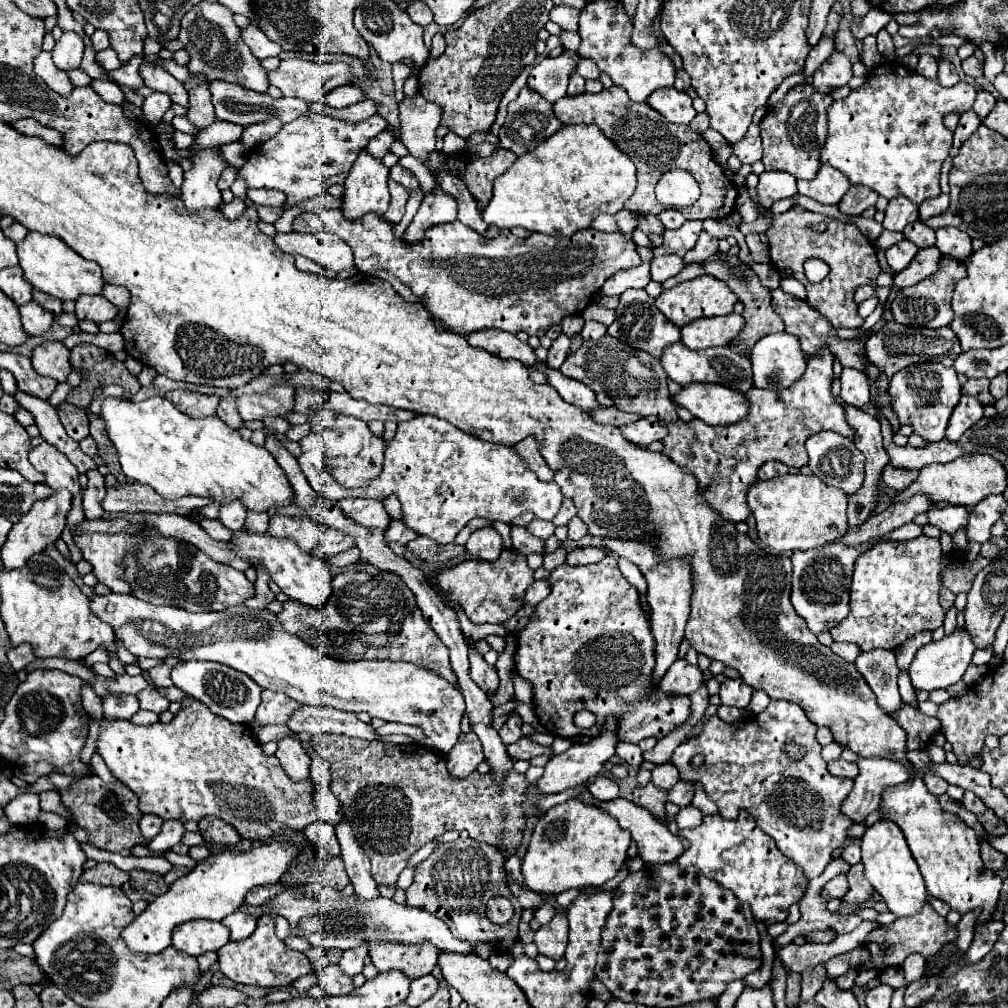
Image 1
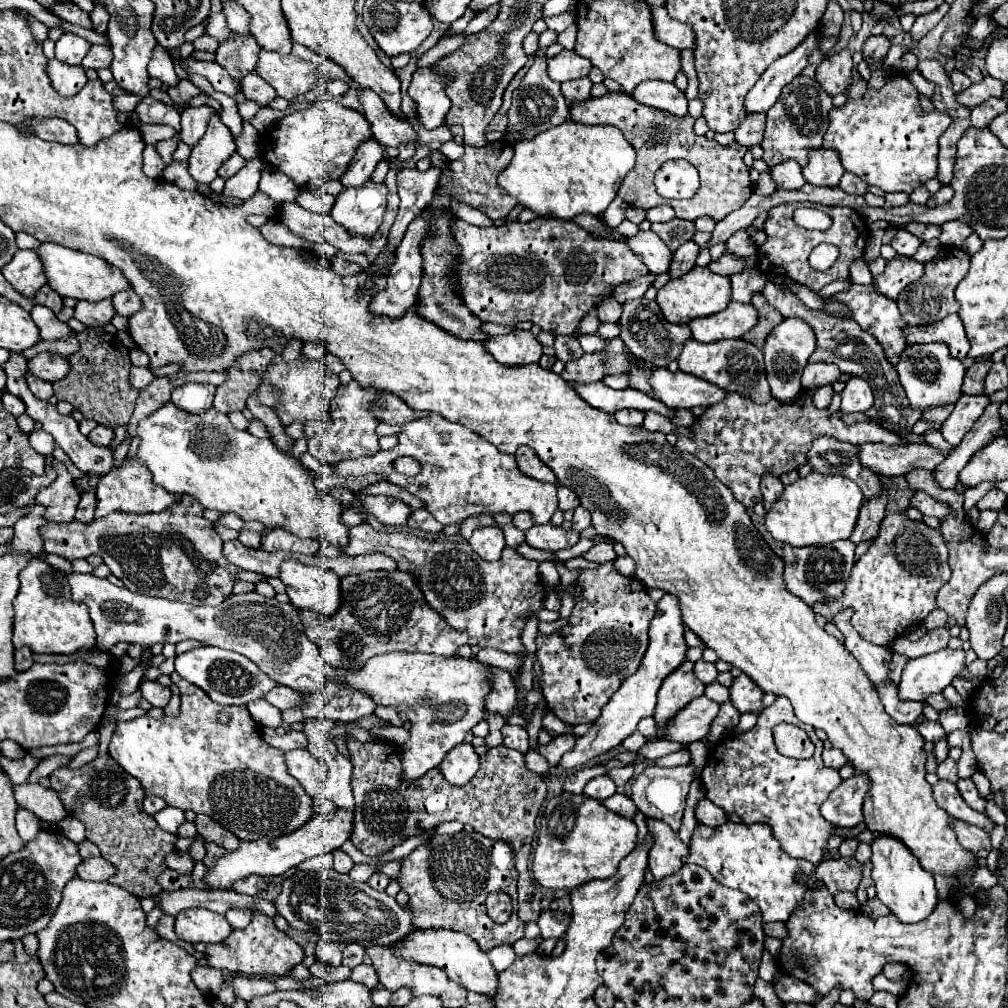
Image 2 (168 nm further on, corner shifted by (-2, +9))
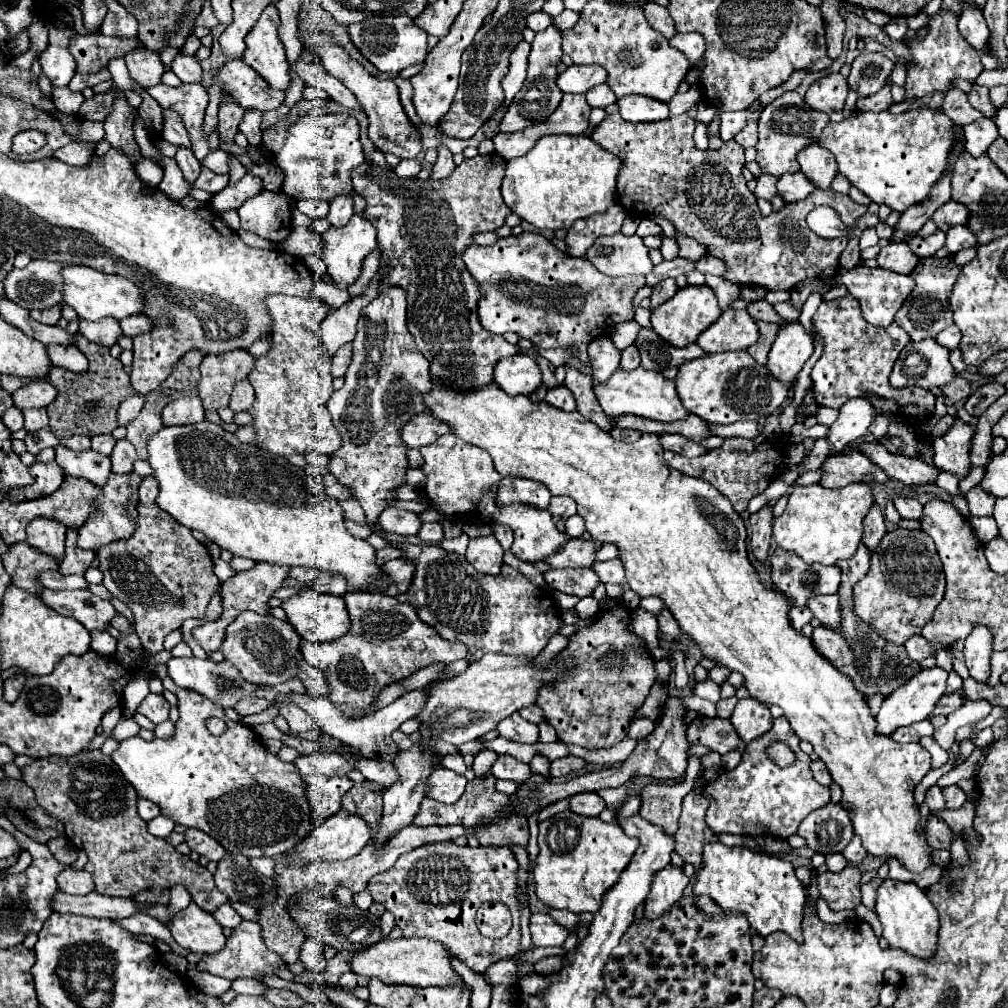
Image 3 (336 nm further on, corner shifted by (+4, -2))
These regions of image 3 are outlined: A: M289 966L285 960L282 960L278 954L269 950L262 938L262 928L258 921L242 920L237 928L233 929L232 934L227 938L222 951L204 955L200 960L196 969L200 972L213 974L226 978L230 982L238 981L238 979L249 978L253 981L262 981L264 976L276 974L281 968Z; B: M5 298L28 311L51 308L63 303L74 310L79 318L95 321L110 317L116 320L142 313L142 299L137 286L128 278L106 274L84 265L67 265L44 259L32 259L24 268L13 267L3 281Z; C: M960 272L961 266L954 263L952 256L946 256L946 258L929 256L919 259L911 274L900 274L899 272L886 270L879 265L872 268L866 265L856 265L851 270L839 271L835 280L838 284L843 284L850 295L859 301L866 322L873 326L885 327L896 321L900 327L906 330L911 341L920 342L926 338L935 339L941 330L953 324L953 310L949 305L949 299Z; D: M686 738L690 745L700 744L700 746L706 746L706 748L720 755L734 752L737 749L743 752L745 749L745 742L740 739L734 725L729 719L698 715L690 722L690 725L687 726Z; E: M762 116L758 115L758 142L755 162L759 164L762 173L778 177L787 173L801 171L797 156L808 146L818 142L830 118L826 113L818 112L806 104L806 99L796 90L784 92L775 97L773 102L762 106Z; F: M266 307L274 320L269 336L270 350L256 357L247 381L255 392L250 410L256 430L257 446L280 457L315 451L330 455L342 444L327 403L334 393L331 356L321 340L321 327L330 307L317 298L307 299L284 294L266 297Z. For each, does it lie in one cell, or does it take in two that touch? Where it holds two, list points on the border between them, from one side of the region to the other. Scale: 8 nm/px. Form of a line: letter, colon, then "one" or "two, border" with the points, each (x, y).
A: one
B: two, border (66, 265), (59, 271), (62, 278), (61, 302)
C: two, border (911, 274), (914, 286), (895, 312), (895, 320)
D: one
E: one
F: one

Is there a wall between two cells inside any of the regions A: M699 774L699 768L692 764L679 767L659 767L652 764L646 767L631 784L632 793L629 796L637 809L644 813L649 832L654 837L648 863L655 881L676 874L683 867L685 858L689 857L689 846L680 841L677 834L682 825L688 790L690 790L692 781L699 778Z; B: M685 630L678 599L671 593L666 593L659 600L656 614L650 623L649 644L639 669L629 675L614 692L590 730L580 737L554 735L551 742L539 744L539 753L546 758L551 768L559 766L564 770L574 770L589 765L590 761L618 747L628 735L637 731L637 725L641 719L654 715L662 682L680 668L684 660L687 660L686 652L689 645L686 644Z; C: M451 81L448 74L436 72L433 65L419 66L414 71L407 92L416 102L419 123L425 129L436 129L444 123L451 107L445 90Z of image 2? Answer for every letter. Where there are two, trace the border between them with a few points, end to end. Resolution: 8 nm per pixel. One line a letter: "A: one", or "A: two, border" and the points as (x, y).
A: two, border (646, 818), (663, 820), (677, 833)
B: two, border (577, 737), (572, 747), (559, 760), (559, 765)
C: one

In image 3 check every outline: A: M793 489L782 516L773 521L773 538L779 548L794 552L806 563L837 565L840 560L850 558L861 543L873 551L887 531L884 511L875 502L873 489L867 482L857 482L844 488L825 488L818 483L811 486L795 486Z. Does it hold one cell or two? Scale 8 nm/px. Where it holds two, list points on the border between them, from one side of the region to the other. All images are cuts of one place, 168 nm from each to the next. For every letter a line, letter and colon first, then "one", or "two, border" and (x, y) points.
A: two, border (874, 500), (861, 520), (861, 542)

